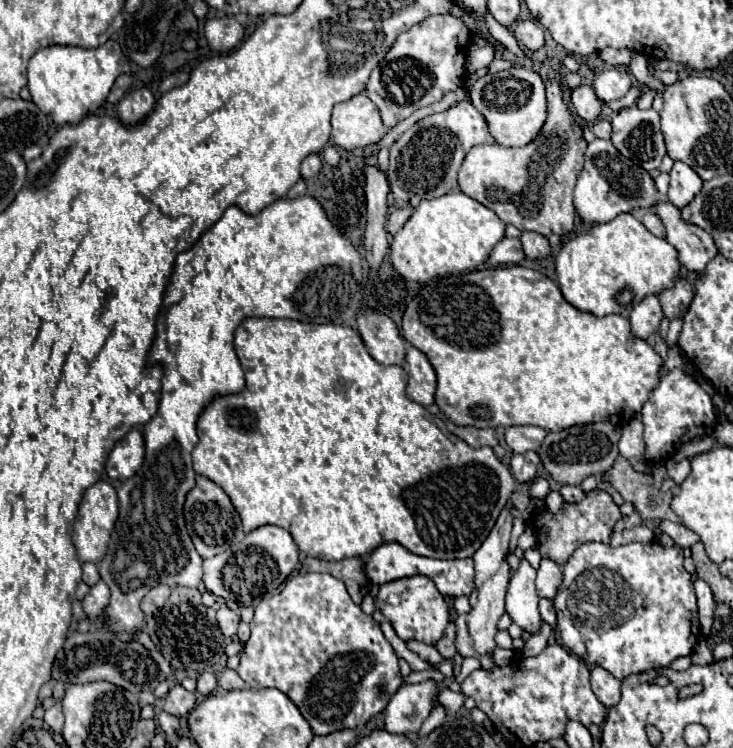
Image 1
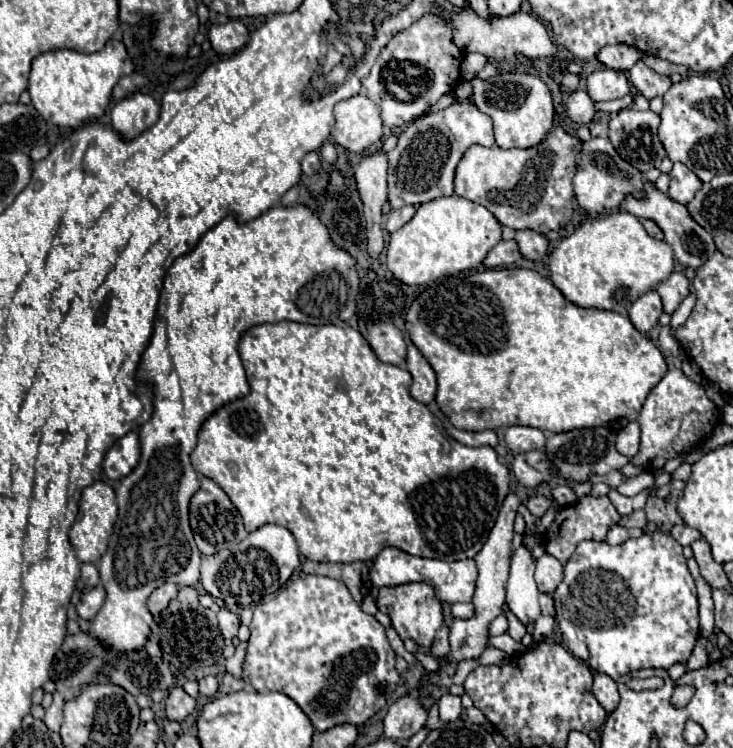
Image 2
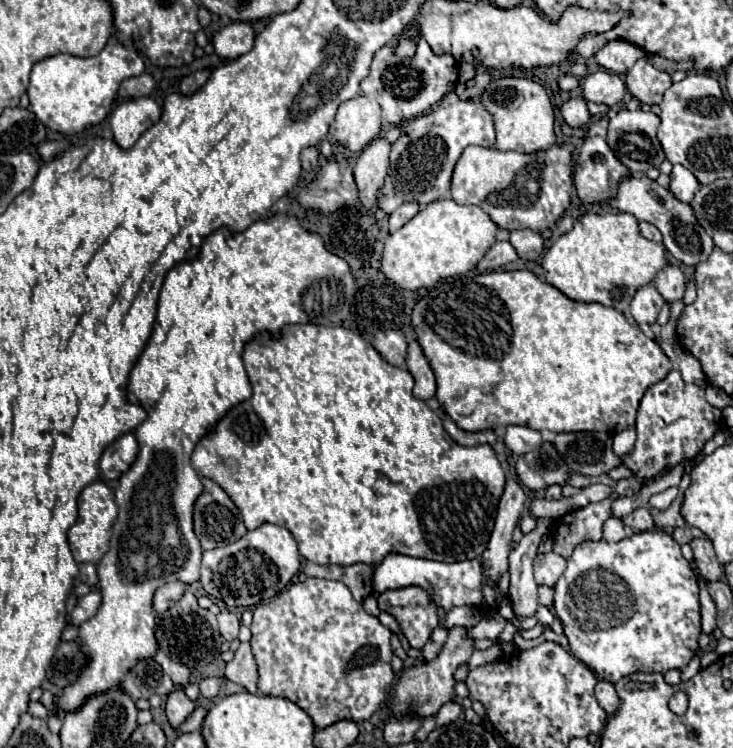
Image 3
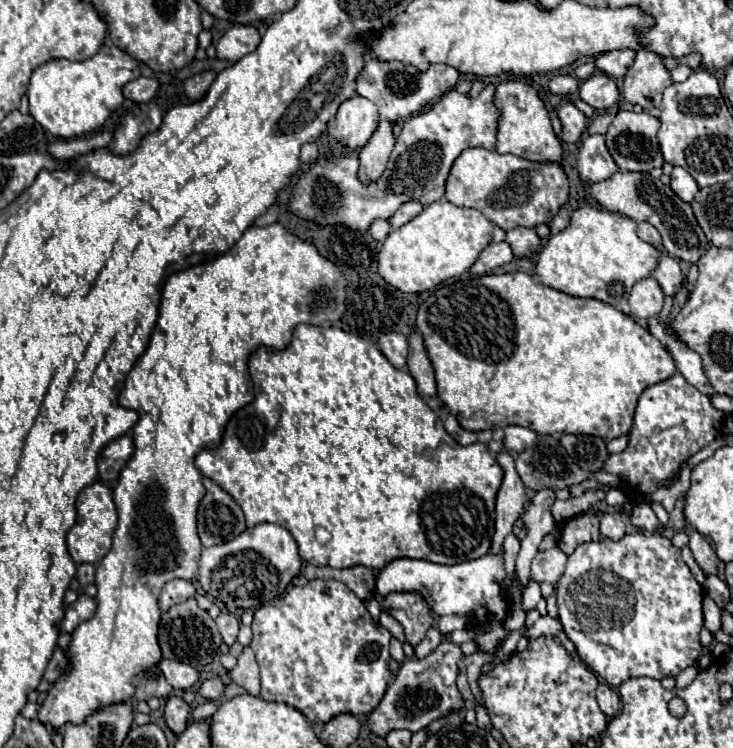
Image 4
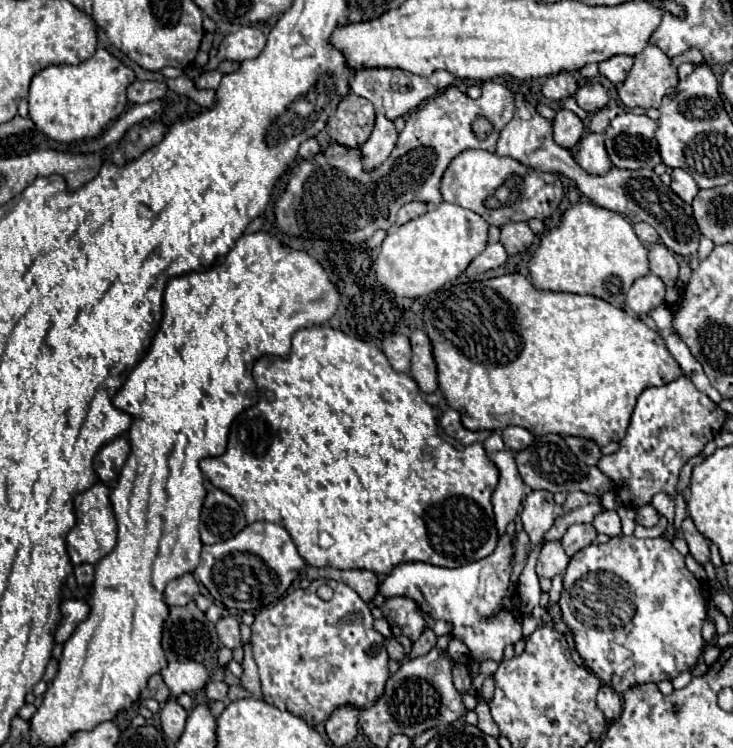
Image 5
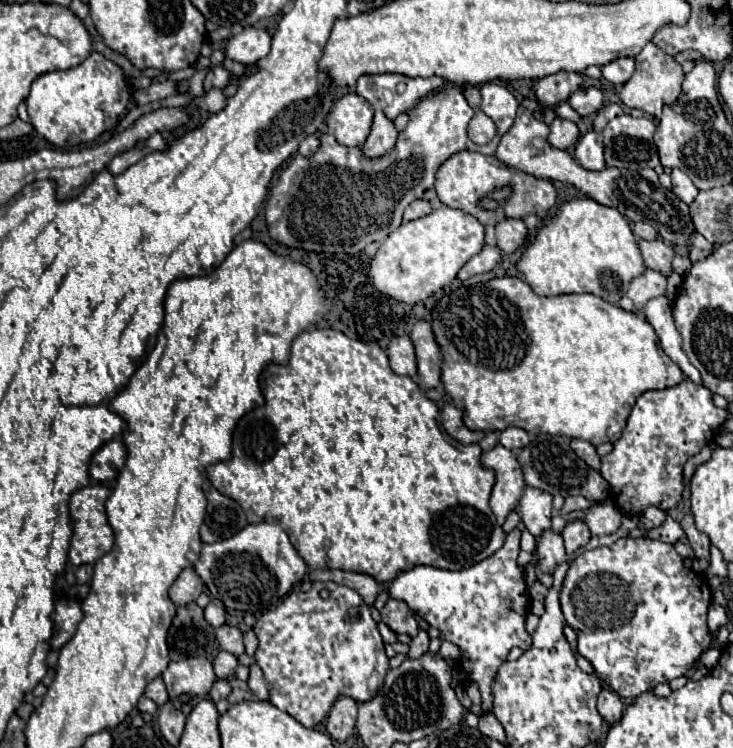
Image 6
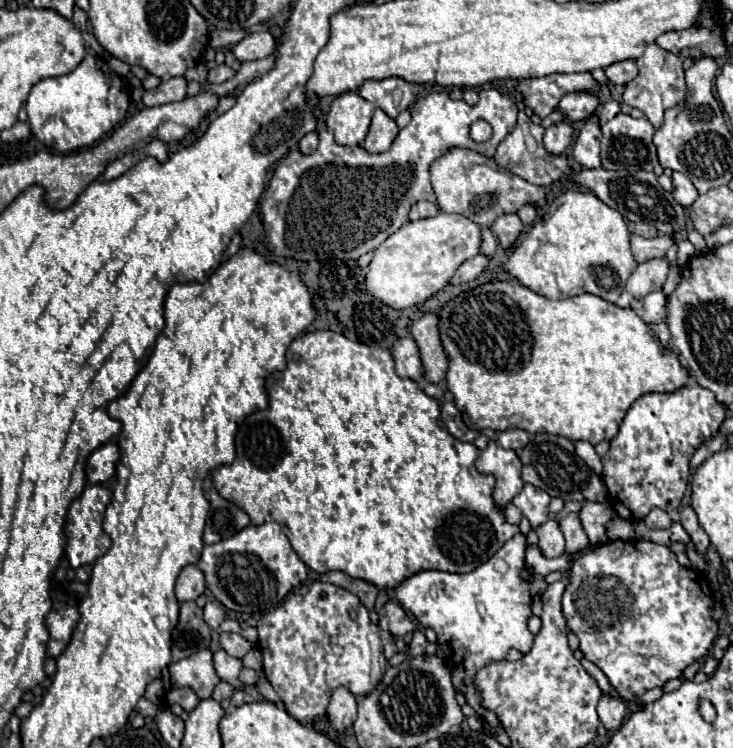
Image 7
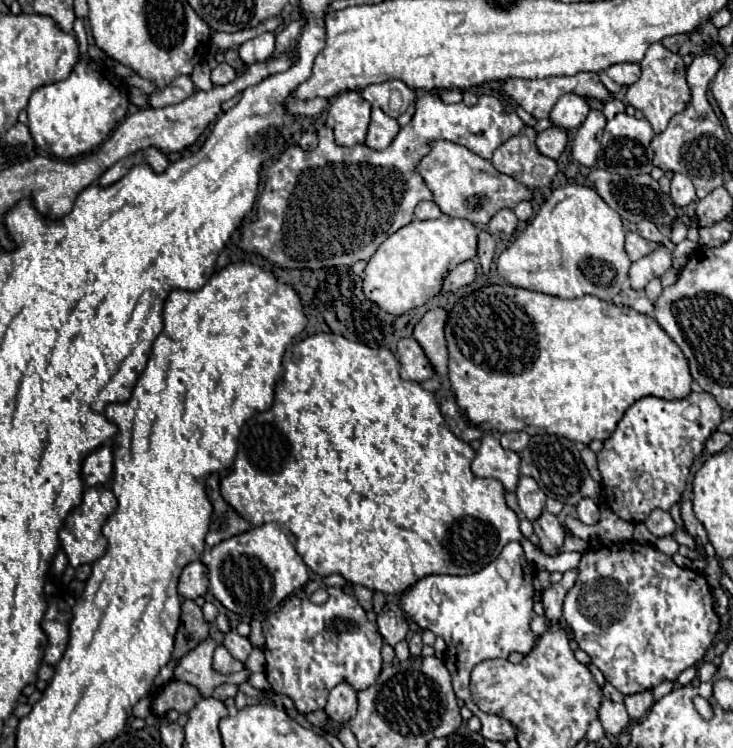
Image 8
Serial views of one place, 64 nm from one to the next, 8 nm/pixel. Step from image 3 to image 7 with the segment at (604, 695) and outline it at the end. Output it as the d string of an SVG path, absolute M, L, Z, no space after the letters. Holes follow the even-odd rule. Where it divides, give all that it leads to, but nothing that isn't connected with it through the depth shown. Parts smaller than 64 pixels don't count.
M602 696L602 700L598 702L600 722L610 732L616 732L624 724L626 714L628 712L626 712L626 706L624 706L622 700L616 700L616 698L610 698L610 696Z

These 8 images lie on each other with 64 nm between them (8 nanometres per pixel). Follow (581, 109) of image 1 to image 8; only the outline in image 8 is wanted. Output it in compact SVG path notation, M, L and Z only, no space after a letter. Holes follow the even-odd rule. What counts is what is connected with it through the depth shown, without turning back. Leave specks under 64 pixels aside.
M548 128L538 134L534 144L542 156L558 160L566 148L566 142L568 142L568 134L562 128Z

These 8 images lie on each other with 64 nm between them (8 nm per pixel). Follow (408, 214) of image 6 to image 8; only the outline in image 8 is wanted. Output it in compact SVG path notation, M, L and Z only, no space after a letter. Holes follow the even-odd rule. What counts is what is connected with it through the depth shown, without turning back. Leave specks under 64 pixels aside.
M420 202L416 206L416 218L418 220L436 220L440 216L442 216L442 212L434 202Z

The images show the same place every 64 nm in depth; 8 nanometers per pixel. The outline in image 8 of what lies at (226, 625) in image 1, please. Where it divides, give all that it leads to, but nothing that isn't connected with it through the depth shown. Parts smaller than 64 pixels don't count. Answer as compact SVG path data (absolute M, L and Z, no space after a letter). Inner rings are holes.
M234 630L226 634L224 646L226 646L226 648L230 650L230 654L232 654L236 660L240 660L240 662L246 662L246 658L248 658L250 652L252 652L252 644L248 642L248 638L240 636L240 634L234 632Z

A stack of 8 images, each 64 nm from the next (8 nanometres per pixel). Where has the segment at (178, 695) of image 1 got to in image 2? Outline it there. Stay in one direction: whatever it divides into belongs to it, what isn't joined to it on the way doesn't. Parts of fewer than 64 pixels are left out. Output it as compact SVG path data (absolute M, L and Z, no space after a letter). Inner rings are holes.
M174 686L166 698L166 716L172 722L184 722L196 708L196 700L190 698L180 686Z

